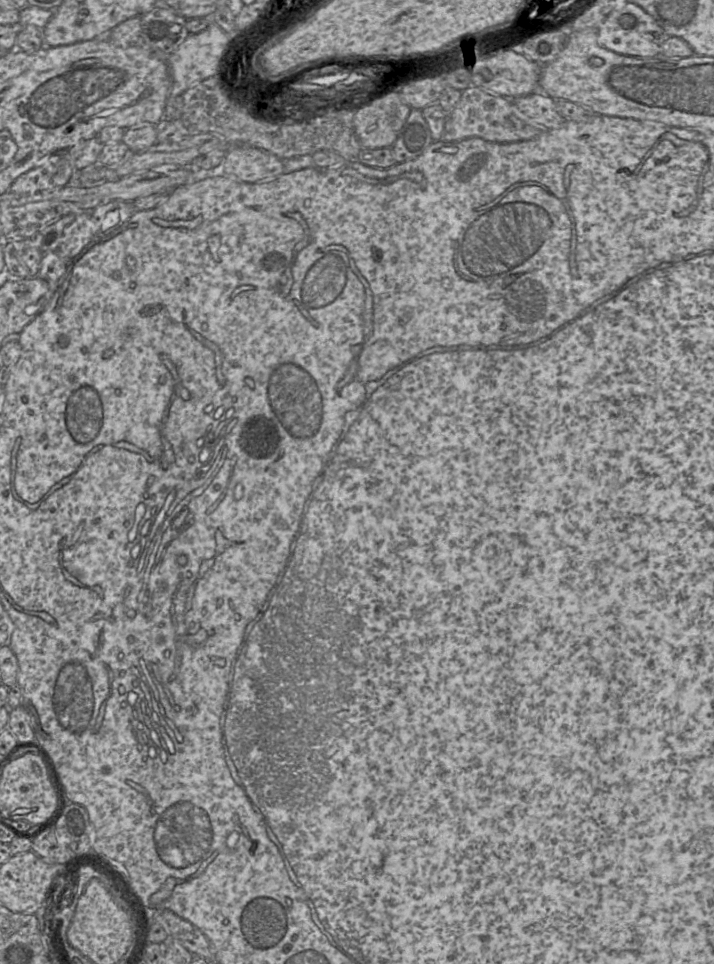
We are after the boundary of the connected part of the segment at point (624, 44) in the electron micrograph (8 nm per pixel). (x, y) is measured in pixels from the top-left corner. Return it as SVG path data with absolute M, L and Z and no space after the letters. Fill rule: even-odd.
M627 2L621 9L608 15L598 29L598 43L608 50L621 55L652 58L662 53L662 46L667 39L662 27L643 8Z

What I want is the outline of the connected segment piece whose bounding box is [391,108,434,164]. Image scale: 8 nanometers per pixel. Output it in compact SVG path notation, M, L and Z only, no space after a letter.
M411 108L404 126L391 146L396 164L417 158L433 142L422 110Z

